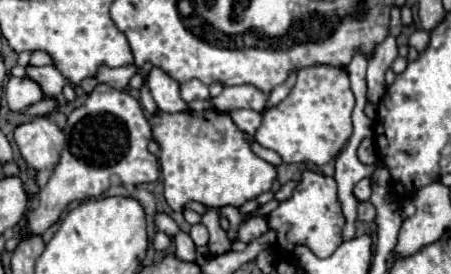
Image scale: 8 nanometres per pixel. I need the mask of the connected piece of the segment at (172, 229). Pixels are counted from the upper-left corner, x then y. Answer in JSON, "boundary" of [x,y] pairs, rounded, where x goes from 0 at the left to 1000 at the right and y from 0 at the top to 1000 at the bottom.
{"boundary":[[[348,781],[344,818],[348,818],[348,832],[353,832],[357,847],[366,847],[366,854],[375,854],[375,861],[388,861],[388,854],[397,847],[397,825],[392,825],[392,818],[384,810],[384,796],[370,788],[370,781]]]}

